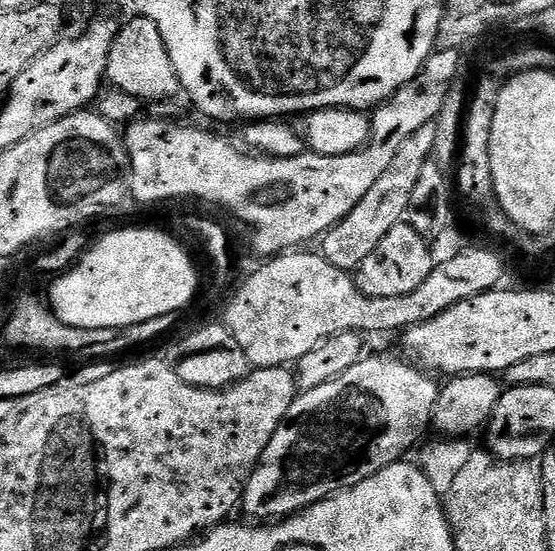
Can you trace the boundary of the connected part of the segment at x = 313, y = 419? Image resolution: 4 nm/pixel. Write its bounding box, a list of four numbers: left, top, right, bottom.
[241,353,440,523]

